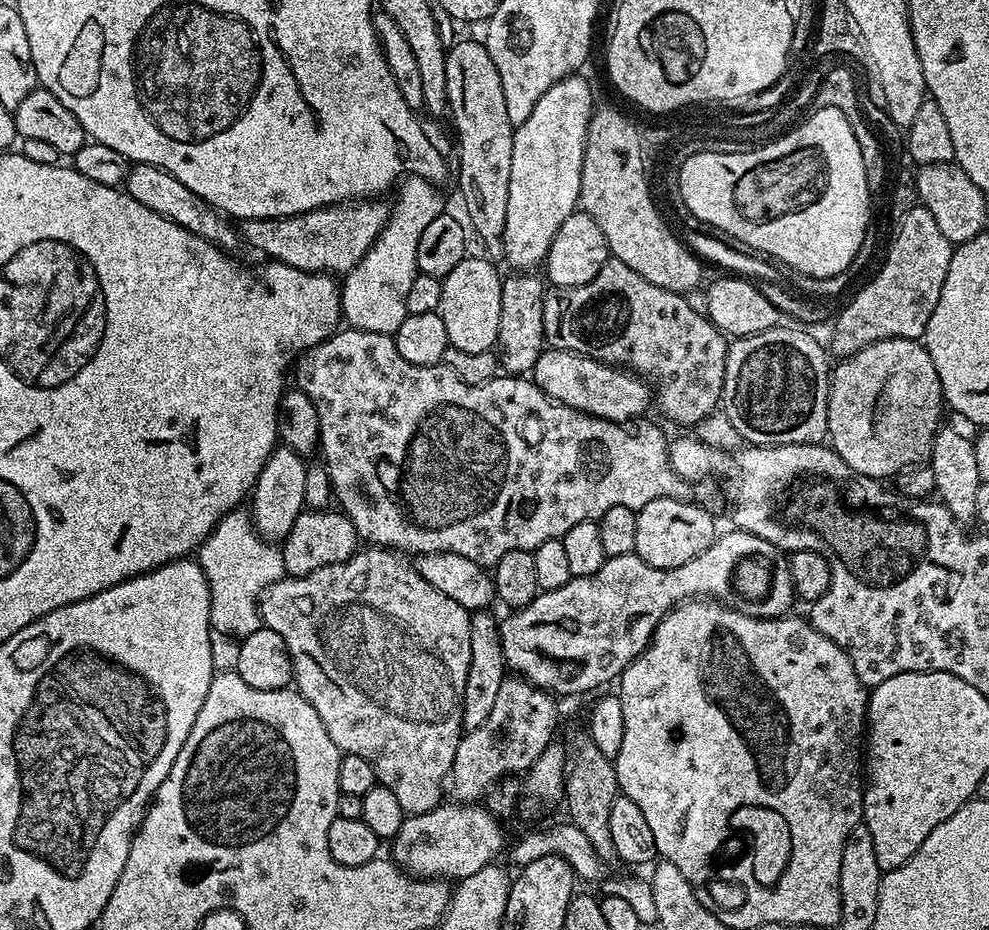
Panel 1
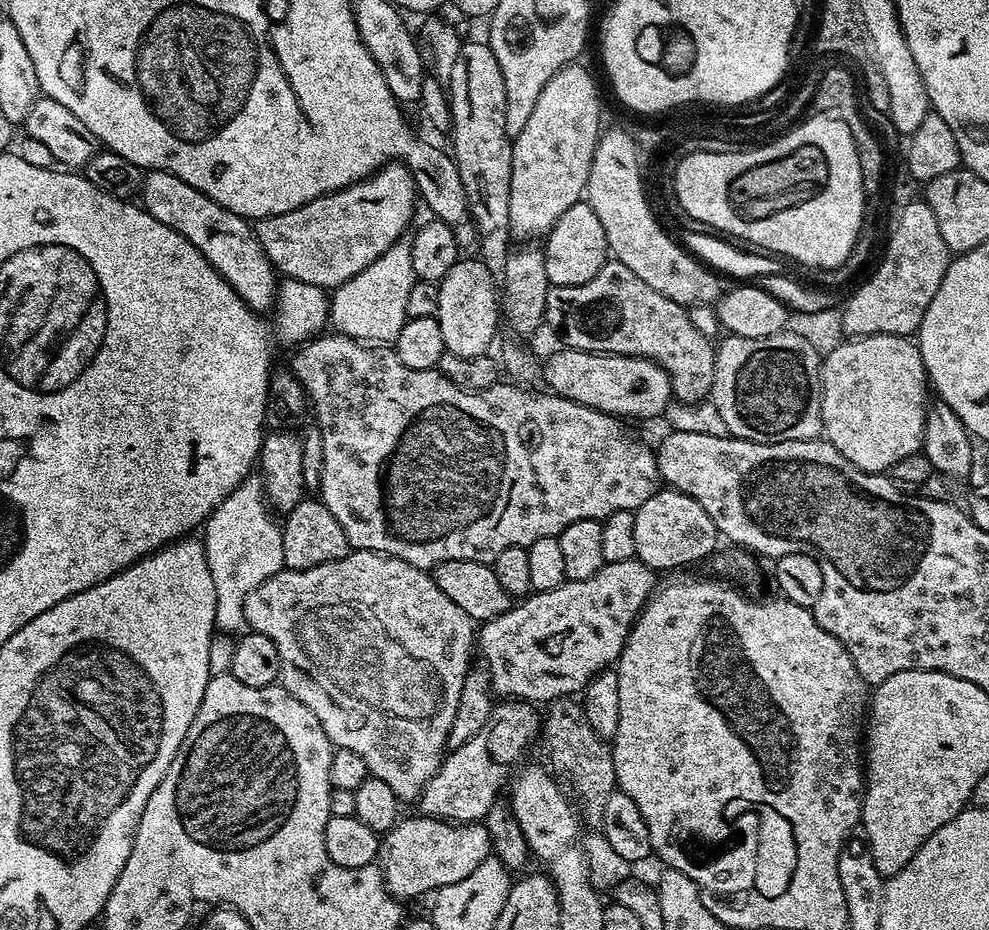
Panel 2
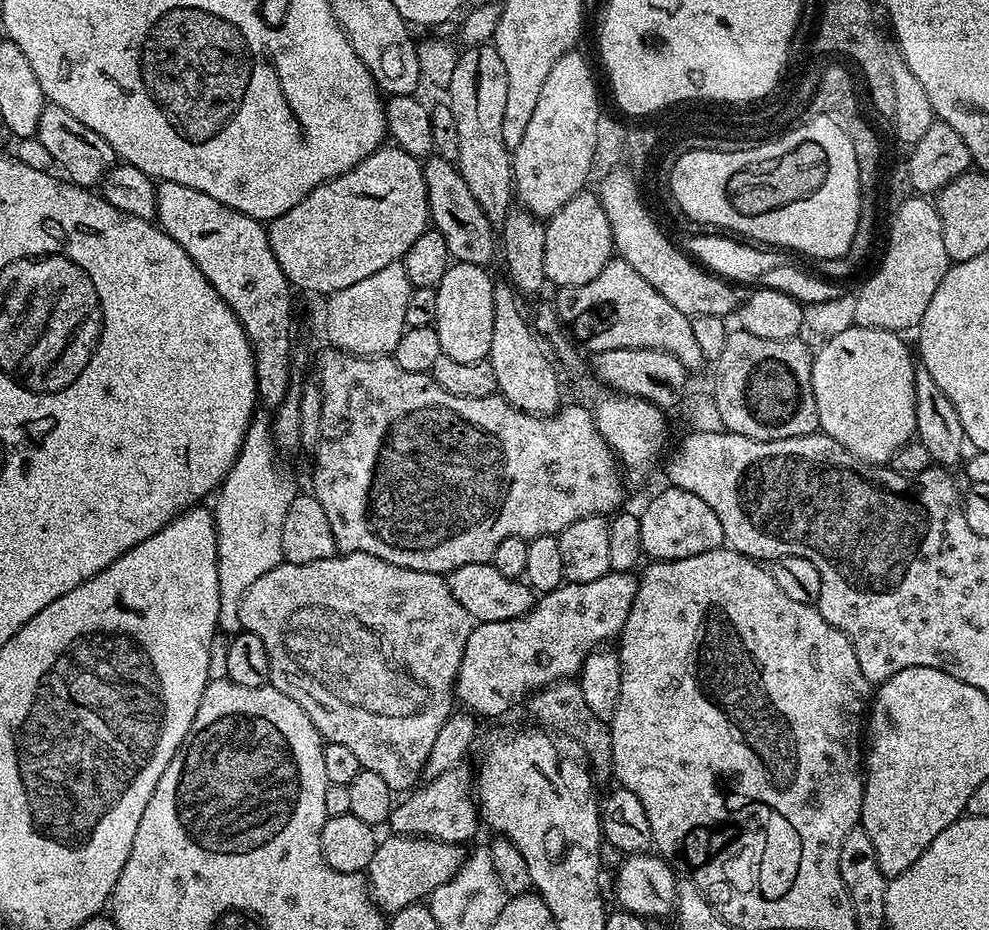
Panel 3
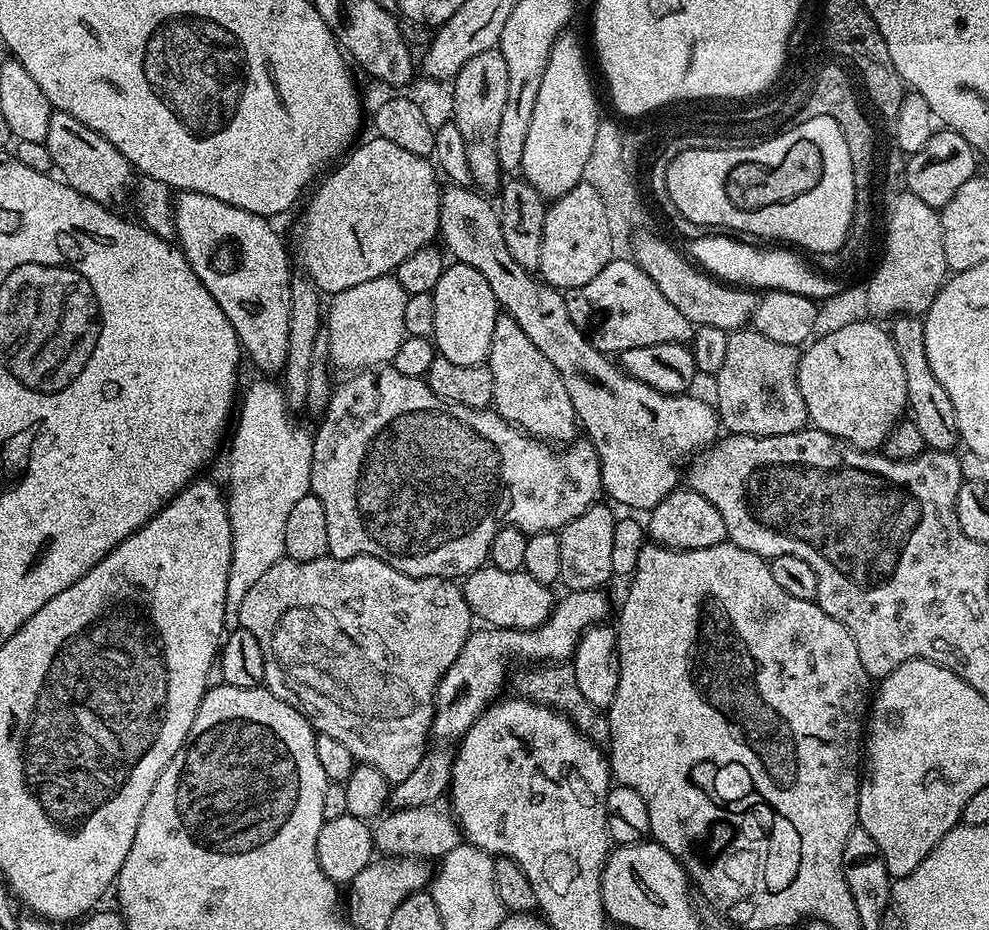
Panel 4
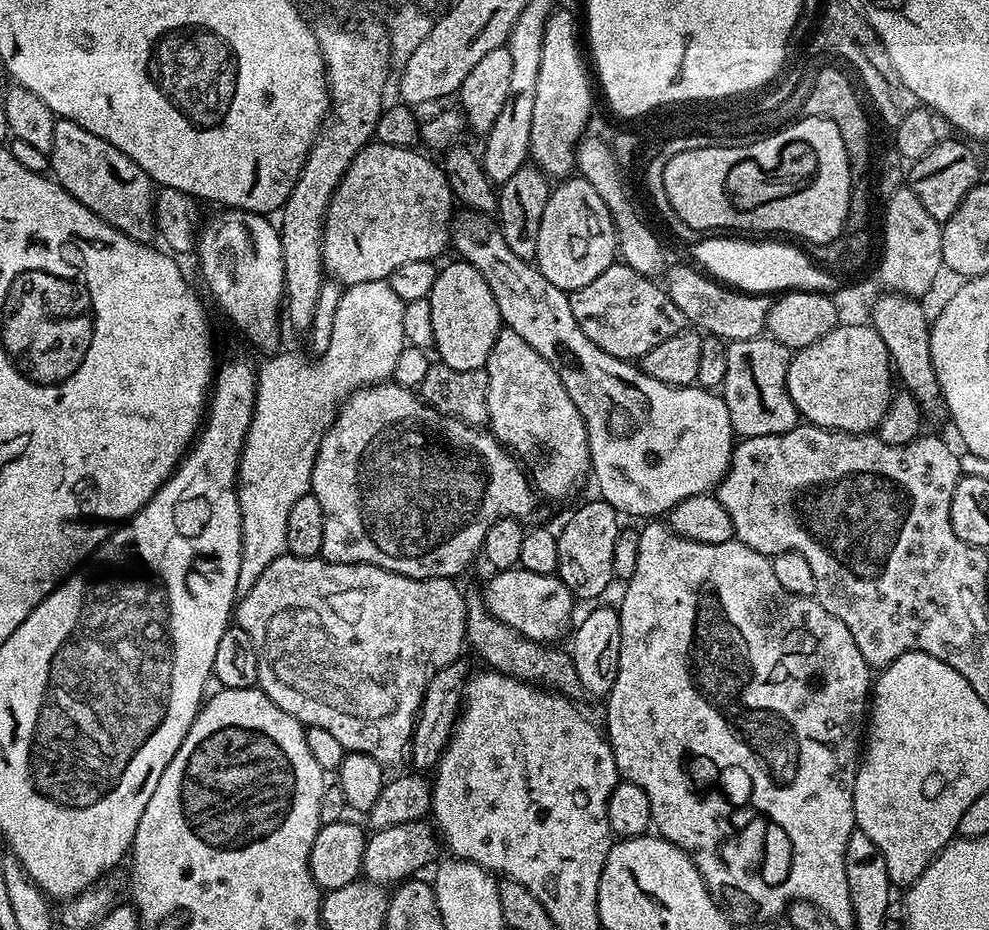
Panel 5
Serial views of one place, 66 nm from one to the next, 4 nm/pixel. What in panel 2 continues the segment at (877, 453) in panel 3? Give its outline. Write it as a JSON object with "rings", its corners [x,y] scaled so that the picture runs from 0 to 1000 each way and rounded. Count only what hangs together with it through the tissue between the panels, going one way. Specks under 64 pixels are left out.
{"rings":[[[889,357],[883,361],[850,365],[829,394],[832,468],[863,501],[877,508],[897,509],[912,492],[927,489],[934,481],[934,459],[940,433],[938,399],[929,373],[919,362]]]}

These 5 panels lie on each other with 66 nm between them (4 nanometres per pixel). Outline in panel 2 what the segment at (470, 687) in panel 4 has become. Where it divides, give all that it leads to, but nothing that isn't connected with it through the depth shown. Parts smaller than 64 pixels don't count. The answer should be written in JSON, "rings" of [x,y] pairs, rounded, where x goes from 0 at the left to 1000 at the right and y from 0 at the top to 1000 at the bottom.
{"rings":[[[642,600],[633,604],[617,604],[610,606],[605,613],[605,617],[601,617],[601,622],[588,622],[587,624],[571,624],[568,630],[564,630],[555,637],[543,637],[535,639],[525,647],[519,648],[518,653],[513,658],[504,660],[504,665],[498,667],[488,668],[483,675],[483,701],[489,704],[487,711],[488,717],[493,724],[493,728],[497,731],[497,742],[503,749],[517,751],[519,754],[535,754],[557,755],[559,753],[569,753],[571,751],[581,749],[583,746],[589,745],[590,740],[608,723],[618,719],[626,710],[631,692],[635,688],[635,683],[640,673],[643,672],[644,665],[647,663],[647,658],[652,649],[659,644],[664,635],[665,627],[663,628],[664,616]]]}

